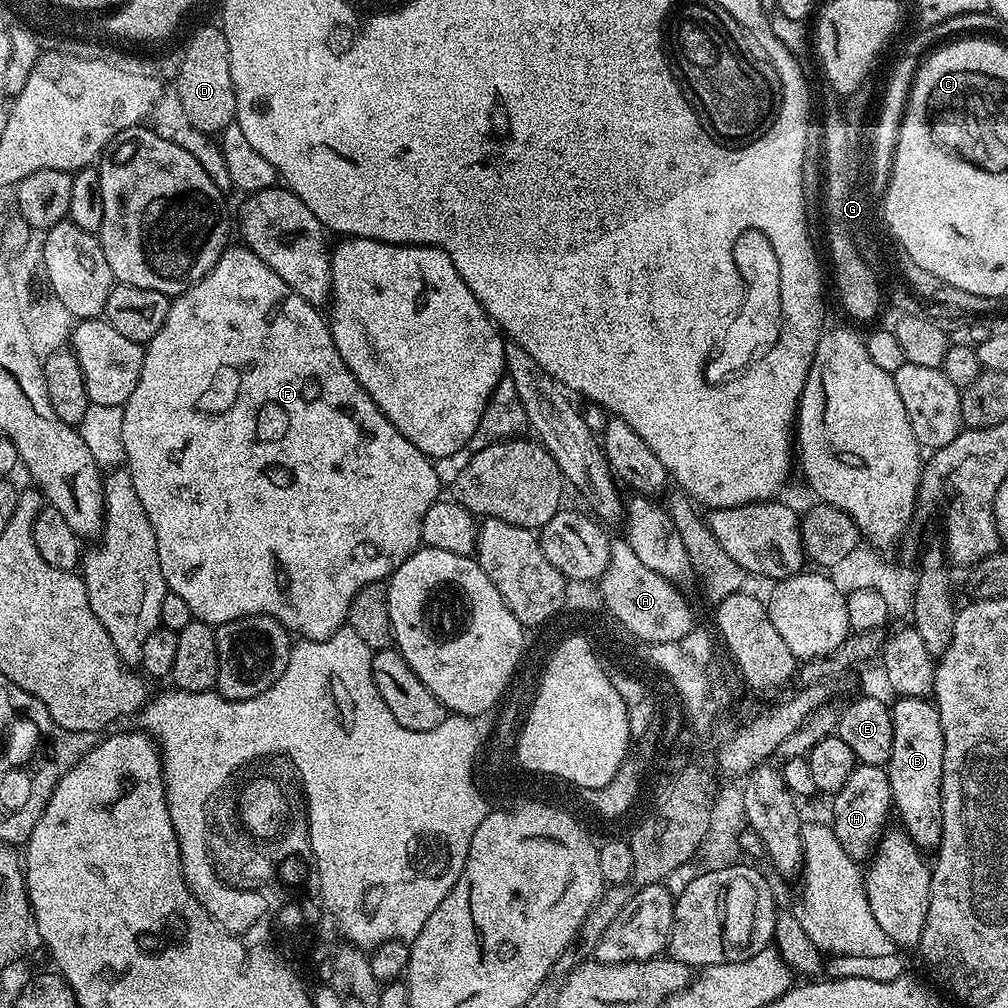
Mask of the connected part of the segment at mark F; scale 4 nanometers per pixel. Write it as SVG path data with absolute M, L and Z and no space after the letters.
M243 246L232 247L225 247L215 266L198 283L190 286L172 300L162 330L158 330L158 334L154 334L154 338L148 341L144 349L142 374L138 378L138 386L134 386L134 394L130 394L130 398L123 405L122 446L124 447L126 471L130 474L130 478L134 482L134 490L142 501L142 510L146 510L146 518L150 518L150 526L154 526L154 538L158 542L158 562L162 566L162 578L168 583L169 592L178 594L180 601L186 606L190 606L195 619L202 621L203 624L219 626L243 616L272 616L282 627L287 628L289 633L295 634L297 637L305 640L325 640L339 628L345 627L350 602L354 598L354 594L358 594L358 590L362 590L362 586L373 584L379 580L387 581L396 568L402 566L402 562L406 562L406 558L410 558L410 554L421 547L422 518L426 518L426 510L430 510L432 503L441 499L442 496L440 476L436 473L437 465L426 454L422 454L422 450L418 450L418 446L414 446L414 442L410 442L405 436L398 434L398 430L388 421L386 414L382 414L382 410L376 405L374 398L370 398L370 394L361 386L358 378L354 378L354 374L346 366L346 362L342 362L342 354L338 354L338 350L334 346L329 321L325 317L324 320L320 317L321 309L315 304L306 302L298 294L294 294L294 290L290 290L290 286L286 286L286 282L282 282L282 278L278 278L278 274L274 274L274 270L270 270L270 266L266 266L266 262L262 262L262 258L258 258L258 254L254 254L249 248Z

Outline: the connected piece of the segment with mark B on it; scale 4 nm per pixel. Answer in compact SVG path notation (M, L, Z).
M901 696L895 702L890 708L894 738L886 765L894 812L900 815L904 831L921 849L935 850L940 847L942 834L942 722L931 699Z

